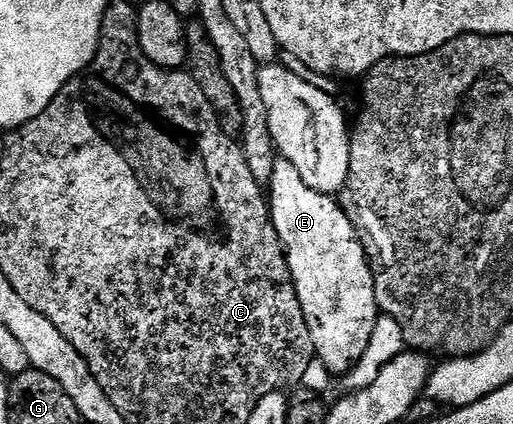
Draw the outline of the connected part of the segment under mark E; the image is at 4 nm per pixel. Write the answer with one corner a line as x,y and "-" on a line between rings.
276,162
269,184
269,206
271,220
287,253
291,279
295,282
295,292
301,301
309,333
313,337
316,356
332,376
346,376
357,365
357,361
361,361
365,349
369,349
375,320
381,314
375,300
375,278
364,240
338,202
332,196
323,195
317,189
305,185
301,173
297,173
297,169
289,162

